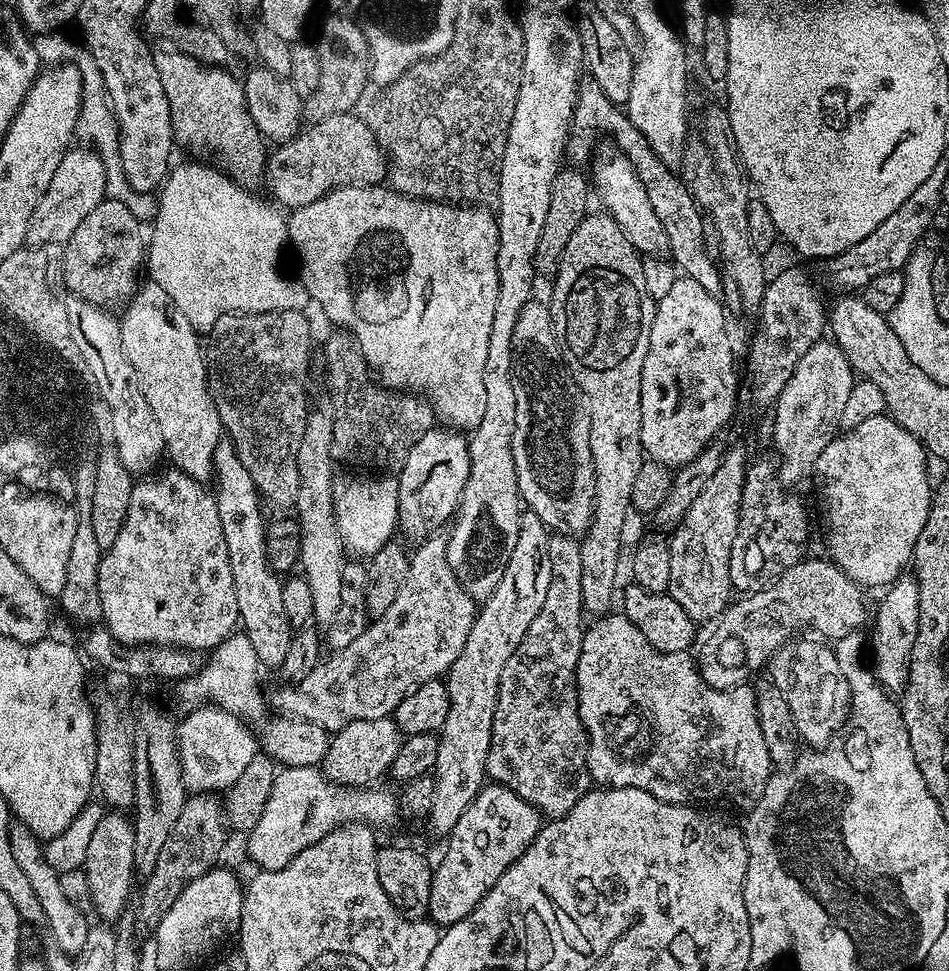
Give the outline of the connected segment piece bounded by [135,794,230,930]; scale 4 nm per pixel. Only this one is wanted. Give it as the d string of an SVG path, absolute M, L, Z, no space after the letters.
M192 794L185 799L182 814L178 814L178 822L174 822L170 838L166 838L166 843L162 845L158 862L154 862L154 874L143 877L144 889L140 892L140 902L135 905L141 929L155 930L186 885L217 867L219 860L216 859L223 854L228 836L230 829L226 823L224 805L215 795Z

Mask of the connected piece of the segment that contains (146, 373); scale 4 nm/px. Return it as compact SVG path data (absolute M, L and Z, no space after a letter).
M151 282L137 287L123 312L124 316L119 317L122 350L126 350L126 358L138 370L142 394L146 394L146 403L162 429L167 459L172 459L171 463L190 478L211 481L212 455L222 439L224 427L208 389L208 366L201 337L176 309L170 294Z

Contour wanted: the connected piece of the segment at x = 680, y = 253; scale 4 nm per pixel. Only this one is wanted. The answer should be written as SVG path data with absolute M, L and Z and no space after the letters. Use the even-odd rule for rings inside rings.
M584 78L578 85L576 109L572 115L572 130L568 134L566 149L567 159L573 165L584 166L584 163L587 165L593 159L592 143L595 142L596 135L600 131L609 132L616 139L613 140L615 147L619 148L634 166L634 170L650 198L650 206L654 206L654 214L658 214L658 222L662 222L662 226L666 230L668 252L672 263L687 279L698 282L698 286L702 286L702 290L706 290L706 294L717 298L723 297L726 280L722 275L721 265L714 259L713 253L712 256L708 253L708 236L704 233L706 216L692 196L691 187L685 181L683 184L672 173L675 171L658 159L654 150L645 142L642 133L628 121L627 115L613 104L610 98L606 98L602 86L598 86L598 82L594 79Z

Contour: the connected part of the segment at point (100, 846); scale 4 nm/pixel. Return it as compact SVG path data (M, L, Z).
M116 810L105 811L105 816L92 828L88 841L83 845L86 858L83 870L90 886L92 912L101 921L115 922L130 902L132 880L134 881L134 830L131 819Z

